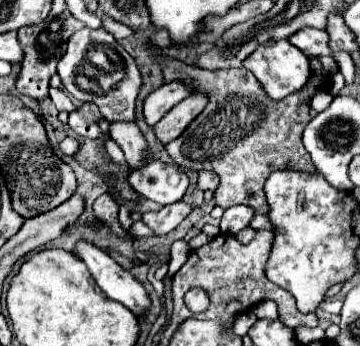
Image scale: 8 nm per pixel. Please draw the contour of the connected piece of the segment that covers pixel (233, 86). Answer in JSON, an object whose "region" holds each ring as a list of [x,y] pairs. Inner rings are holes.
{"region":[[[164,59],[164,83],[180,81],[186,87],[192,87],[192,91],[208,95],[208,107],[204,109],[204,113],[200,113],[186,127],[178,141],[166,145],[168,155],[182,169],[216,171],[220,175],[220,185],[214,192],[214,197],[220,207],[228,209],[232,205],[248,205],[252,209],[264,209],[264,183],[272,171],[316,171],[312,167],[308,151],[302,145],[302,131],[312,119],[308,99],[318,91],[330,91],[330,79],[322,75],[318,59],[310,59],[310,67],[312,77],[302,91],[288,95],[282,101],[274,101],[268,99],[268,95],[262,91],[262,85],[244,67],[202,71],[182,61]]]}

